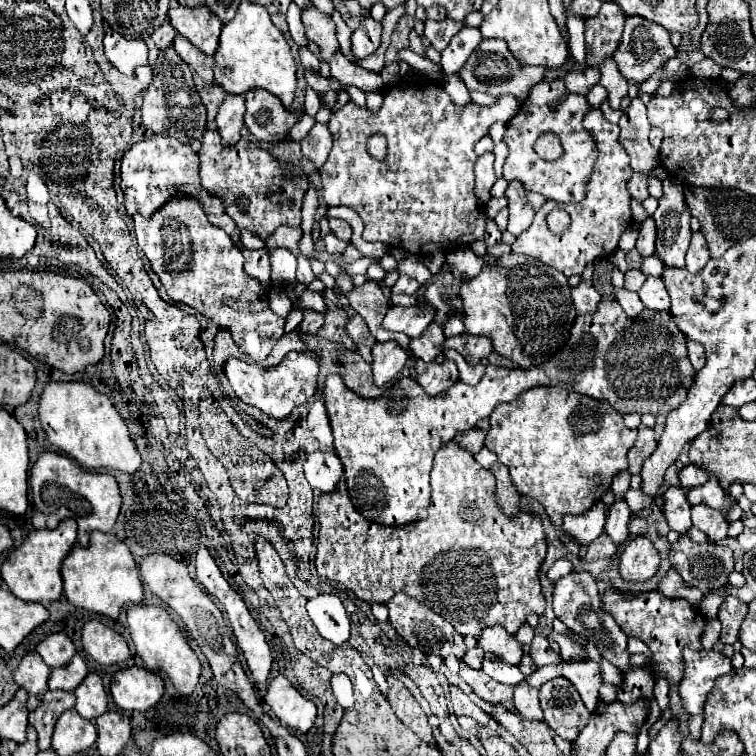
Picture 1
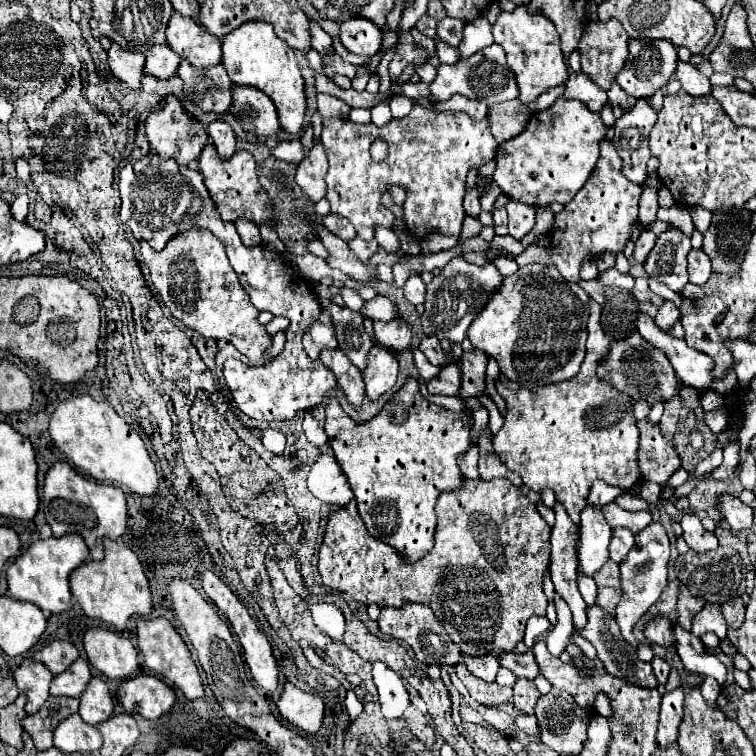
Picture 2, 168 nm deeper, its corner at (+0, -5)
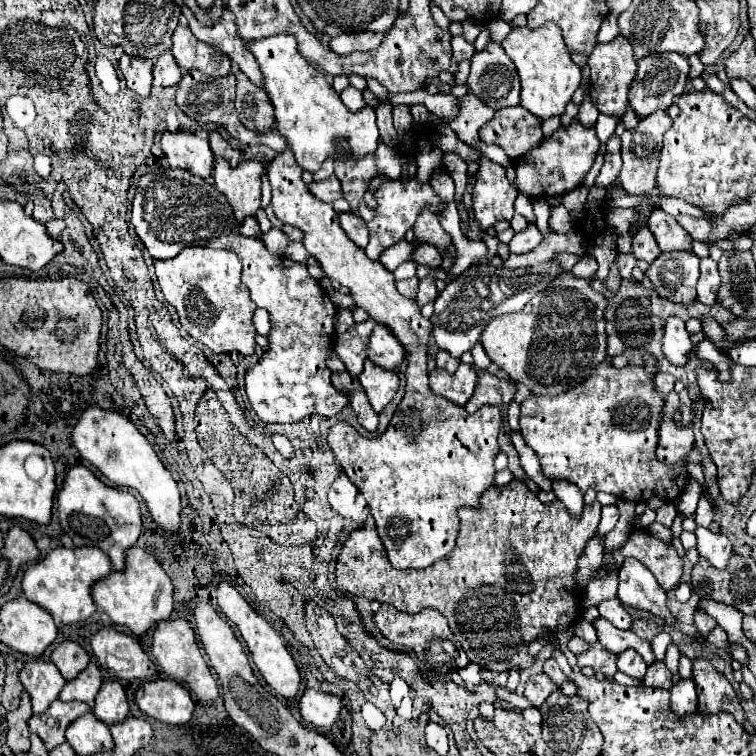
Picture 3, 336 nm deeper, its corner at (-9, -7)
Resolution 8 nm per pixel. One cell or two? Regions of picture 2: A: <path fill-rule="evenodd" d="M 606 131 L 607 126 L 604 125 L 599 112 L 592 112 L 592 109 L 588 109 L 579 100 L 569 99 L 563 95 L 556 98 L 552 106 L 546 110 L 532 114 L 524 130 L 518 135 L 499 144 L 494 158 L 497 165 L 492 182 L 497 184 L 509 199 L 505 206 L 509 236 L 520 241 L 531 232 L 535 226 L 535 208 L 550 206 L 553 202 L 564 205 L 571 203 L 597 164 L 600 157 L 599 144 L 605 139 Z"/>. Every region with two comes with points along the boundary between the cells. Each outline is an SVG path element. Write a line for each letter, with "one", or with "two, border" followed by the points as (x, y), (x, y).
A: two, border (509, 199), (516, 199), (535, 207)

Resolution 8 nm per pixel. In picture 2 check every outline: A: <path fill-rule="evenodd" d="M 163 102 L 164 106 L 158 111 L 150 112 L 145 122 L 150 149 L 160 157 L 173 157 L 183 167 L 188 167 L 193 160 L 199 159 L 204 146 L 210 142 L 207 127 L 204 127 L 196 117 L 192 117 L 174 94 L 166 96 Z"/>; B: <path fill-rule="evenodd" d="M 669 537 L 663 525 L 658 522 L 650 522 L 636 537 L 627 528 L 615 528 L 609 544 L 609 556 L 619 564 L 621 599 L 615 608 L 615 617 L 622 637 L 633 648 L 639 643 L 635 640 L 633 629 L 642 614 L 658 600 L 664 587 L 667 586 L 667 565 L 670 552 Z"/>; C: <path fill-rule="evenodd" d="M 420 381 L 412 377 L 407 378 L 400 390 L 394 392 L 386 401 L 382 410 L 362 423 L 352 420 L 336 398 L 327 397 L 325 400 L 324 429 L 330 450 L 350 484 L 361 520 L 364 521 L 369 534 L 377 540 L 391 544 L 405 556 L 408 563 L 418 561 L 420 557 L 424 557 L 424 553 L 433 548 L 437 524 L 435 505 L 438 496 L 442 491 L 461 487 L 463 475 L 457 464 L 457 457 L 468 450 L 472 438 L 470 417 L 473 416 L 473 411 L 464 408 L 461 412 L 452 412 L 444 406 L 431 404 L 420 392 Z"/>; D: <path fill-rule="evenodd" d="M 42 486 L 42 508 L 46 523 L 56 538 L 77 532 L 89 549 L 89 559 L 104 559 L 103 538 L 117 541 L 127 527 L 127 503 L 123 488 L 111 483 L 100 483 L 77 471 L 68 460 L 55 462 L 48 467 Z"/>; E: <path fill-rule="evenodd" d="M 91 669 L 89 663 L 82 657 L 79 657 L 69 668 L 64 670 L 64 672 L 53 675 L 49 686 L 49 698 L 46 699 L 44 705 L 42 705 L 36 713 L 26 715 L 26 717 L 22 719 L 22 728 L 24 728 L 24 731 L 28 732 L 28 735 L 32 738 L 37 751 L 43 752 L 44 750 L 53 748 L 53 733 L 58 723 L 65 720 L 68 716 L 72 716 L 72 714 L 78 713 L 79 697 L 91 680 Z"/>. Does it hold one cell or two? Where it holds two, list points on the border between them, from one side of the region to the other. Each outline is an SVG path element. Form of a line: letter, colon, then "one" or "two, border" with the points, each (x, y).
A: one
B: two, border (635, 537), (627, 551), (619, 564)
C: one
D: one
E: two, border (49, 695), (71, 696), (78, 699)

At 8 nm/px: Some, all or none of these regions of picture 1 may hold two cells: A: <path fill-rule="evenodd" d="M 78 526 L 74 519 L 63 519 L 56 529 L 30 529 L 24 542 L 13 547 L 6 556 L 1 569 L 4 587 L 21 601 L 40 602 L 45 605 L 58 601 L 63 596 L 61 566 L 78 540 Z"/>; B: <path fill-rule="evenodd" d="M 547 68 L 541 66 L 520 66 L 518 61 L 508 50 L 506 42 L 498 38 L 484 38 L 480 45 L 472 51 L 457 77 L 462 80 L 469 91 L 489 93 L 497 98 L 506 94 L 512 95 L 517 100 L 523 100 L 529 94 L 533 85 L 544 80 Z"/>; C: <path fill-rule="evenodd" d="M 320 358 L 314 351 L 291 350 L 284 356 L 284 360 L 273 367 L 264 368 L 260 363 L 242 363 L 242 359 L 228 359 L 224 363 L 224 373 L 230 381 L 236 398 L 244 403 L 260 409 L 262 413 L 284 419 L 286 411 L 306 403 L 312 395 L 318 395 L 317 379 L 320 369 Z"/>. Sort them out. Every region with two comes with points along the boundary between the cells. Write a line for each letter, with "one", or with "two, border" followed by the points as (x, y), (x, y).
A: one
B: one
C: one

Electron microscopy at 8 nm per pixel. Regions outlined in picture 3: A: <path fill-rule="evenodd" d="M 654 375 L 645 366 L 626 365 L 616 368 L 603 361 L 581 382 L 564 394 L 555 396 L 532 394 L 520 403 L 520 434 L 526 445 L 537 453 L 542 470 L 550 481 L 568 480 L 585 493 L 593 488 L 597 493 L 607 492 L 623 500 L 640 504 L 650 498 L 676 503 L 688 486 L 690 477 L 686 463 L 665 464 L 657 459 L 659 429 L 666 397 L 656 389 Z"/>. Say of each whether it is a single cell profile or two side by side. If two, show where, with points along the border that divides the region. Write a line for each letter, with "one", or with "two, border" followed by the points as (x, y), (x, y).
A: one

